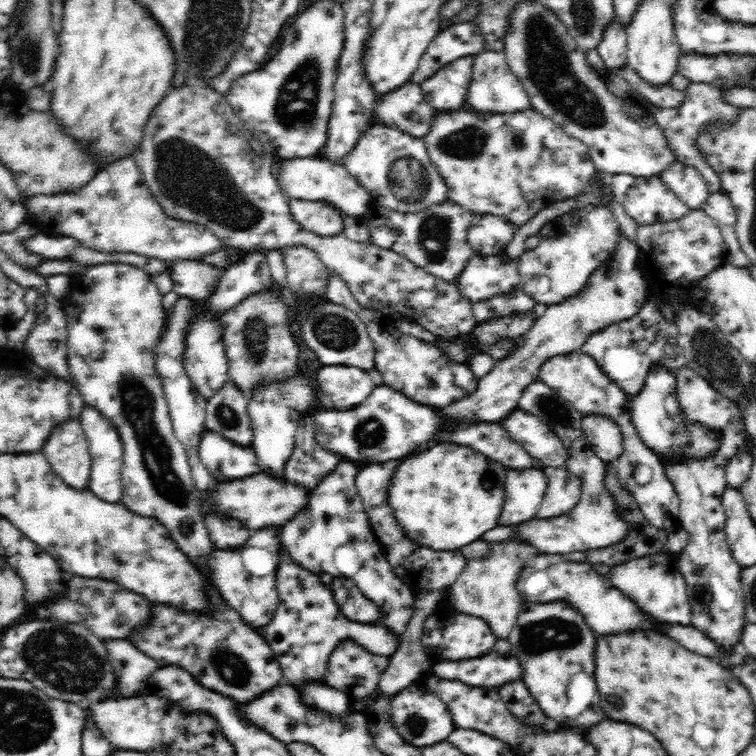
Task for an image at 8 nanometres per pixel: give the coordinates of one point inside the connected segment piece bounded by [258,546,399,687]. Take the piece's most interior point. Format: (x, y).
(307, 626)

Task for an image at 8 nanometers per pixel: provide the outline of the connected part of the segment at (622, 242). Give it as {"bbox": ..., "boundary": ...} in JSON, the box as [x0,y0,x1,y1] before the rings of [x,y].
{"bbox":[434,234,650,434],"boundary":[[[623,234],[618,239],[612,254],[596,270],[576,294],[562,302],[541,308],[542,315],[524,337],[516,338],[517,350],[500,364],[478,379],[476,388],[456,402],[444,408],[434,407],[440,415],[443,430],[450,434],[456,426],[468,426],[476,422],[502,423],[517,409],[524,387],[538,380],[540,364],[552,356],[579,352],[592,334],[628,320],[640,312],[649,297],[650,282],[637,269],[640,261],[638,245]]]}

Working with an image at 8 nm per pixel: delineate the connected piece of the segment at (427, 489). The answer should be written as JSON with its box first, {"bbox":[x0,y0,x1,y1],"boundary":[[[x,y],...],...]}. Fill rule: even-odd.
{"bbox":[390,443,507,550],"boundary":[[[458,443],[438,444],[406,458],[393,479],[390,504],[408,536],[434,550],[458,550],[500,524],[507,468]]]}

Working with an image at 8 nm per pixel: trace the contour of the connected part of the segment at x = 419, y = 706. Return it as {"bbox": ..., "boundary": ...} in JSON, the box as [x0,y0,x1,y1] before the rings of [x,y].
{"bbox":[390,678,455,748],"boundary":[[[426,678],[415,681],[406,690],[392,695],[392,700],[390,700],[394,727],[398,729],[398,733],[406,742],[419,748],[447,740],[455,729],[454,719],[448,707],[444,706],[426,687],[424,680]]]}

